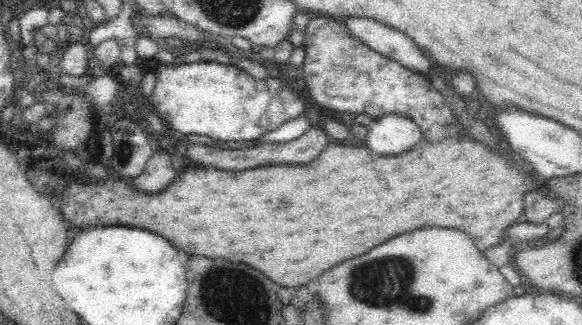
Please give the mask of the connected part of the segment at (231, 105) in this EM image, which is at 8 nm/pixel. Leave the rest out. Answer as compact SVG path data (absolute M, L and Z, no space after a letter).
M150 61L150 66L158 71L151 95L156 115L160 115L155 117L166 121L167 128L186 135L208 135L224 142L253 141L303 113L304 103L280 78L256 80L242 68L214 61L176 67Z

